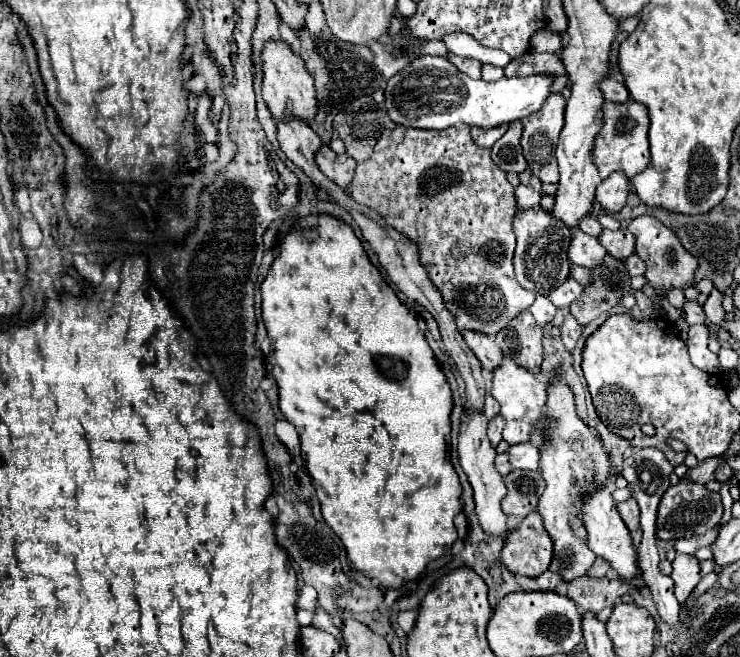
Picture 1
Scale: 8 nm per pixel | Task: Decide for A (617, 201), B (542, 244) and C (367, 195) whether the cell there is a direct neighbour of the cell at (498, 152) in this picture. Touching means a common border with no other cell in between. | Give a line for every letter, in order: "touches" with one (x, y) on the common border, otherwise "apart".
A: apart
B: apart
C: touches (496, 162)

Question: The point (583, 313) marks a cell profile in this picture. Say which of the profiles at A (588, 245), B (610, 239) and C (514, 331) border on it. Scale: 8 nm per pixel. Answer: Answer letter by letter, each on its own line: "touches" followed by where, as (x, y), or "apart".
A: touches (600, 263)
B: touches (615, 256)
C: apart

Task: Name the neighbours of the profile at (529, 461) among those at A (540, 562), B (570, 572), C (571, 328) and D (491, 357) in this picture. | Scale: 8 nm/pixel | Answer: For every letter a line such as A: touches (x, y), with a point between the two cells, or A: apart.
A: apart
B: touches (539, 458)
C: apart
D: apart

